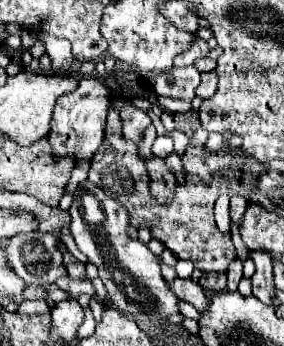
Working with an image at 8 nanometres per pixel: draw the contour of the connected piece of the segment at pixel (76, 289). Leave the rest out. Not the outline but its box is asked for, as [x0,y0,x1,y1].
[56,278,96,300]

